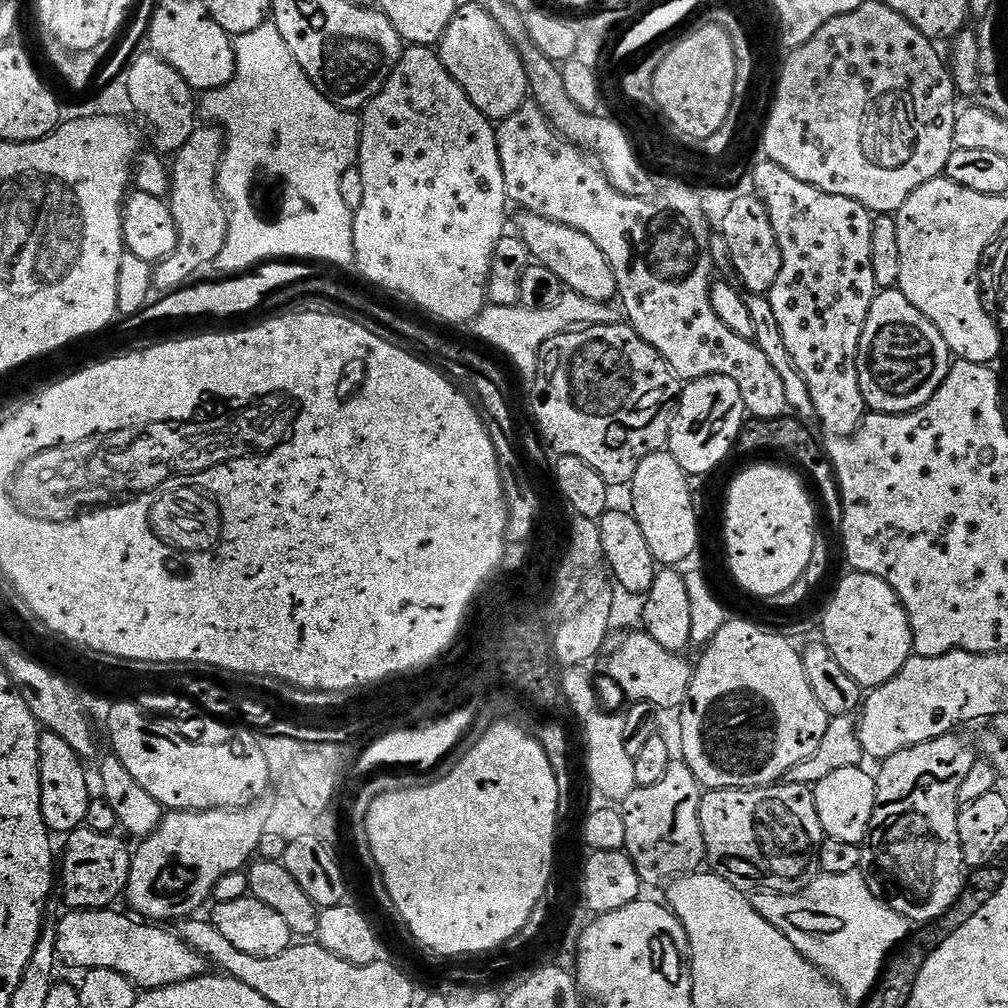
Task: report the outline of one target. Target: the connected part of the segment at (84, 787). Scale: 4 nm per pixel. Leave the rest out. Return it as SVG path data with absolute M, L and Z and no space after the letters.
M41 731L38 742L38 758L40 759L40 801L42 802L42 818L48 831L53 834L67 834L81 827L88 818L88 776L84 773L85 761L78 753L70 750L70 745L58 734Z

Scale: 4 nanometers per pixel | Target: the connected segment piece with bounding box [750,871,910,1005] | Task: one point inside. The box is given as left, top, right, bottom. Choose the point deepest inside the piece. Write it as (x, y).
(835, 922)

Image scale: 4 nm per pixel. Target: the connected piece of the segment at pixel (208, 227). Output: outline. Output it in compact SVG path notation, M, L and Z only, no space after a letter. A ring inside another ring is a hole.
M197 126L194 134L186 138L186 146L174 153L176 161L170 164L170 191L166 199L178 226L178 246L170 258L155 265L152 286L157 293L179 292L196 278L191 276L198 275L207 264L208 267L215 265L218 254L222 254L222 246L226 246L228 209L216 186L226 137L219 127L207 127Z

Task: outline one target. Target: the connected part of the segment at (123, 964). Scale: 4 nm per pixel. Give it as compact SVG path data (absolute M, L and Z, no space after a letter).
M89 908L87 910L68 910L65 911L64 917L59 917L56 925L56 954L61 961L64 960L68 964L73 964L74 967L80 968L79 970L91 970L97 968L98 970L114 970L118 974L122 974L129 982L136 985L140 990L151 990L154 988L165 988L171 984L177 984L178 982L186 982L187 980L193 980L199 976L205 975L209 971L210 965L202 954L198 954L195 950L189 946L186 941L180 939L179 935L175 931L167 932L167 927L157 926L152 922L141 922L139 919L133 918L131 915L119 916L116 910L109 910L107 908Z

